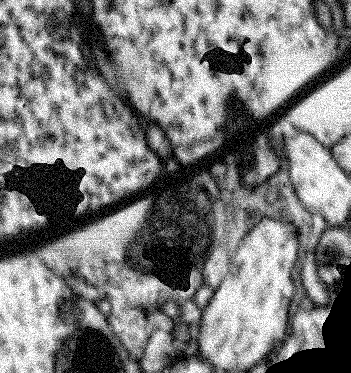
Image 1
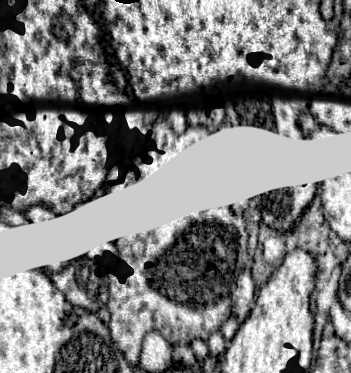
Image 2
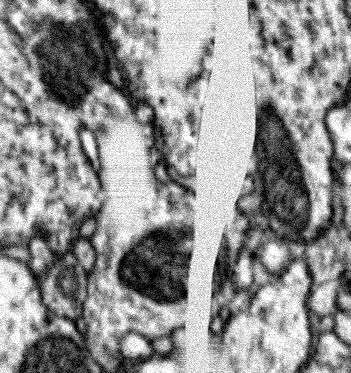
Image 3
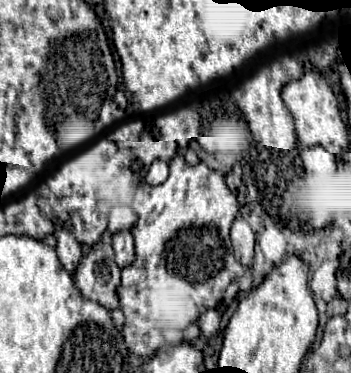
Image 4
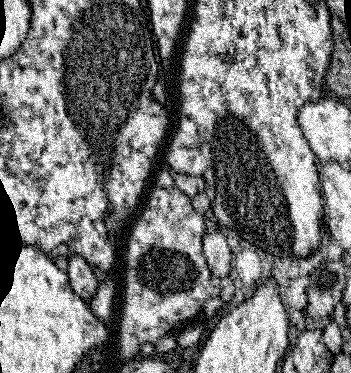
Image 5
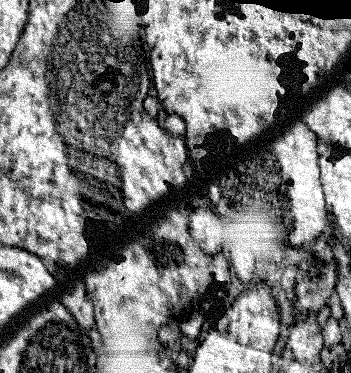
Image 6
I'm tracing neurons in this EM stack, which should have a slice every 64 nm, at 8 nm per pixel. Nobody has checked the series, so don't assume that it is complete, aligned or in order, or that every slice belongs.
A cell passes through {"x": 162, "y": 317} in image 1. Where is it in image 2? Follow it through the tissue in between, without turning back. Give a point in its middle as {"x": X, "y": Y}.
{"x": 183, "y": 355}

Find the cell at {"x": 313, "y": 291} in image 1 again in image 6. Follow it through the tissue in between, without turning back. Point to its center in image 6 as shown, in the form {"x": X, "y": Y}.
{"x": 332, "y": 335}

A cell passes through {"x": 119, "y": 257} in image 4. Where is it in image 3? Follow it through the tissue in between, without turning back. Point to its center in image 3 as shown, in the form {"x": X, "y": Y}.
{"x": 84, "y": 250}

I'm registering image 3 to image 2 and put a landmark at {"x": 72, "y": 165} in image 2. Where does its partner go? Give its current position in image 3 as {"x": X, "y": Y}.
{"x": 63, "y": 188}

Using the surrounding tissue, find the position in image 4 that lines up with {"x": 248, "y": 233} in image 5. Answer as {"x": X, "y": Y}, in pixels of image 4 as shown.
{"x": 272, "y": 216}

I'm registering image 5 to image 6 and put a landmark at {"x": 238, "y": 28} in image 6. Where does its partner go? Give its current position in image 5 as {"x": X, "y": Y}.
{"x": 209, "y": 11}

